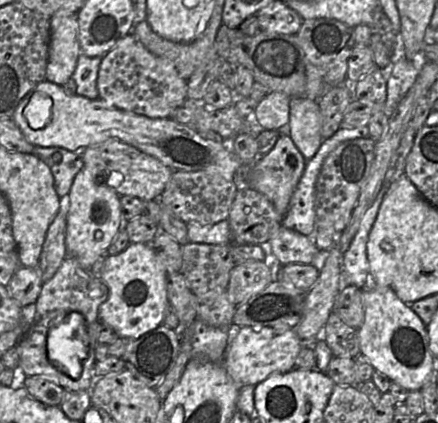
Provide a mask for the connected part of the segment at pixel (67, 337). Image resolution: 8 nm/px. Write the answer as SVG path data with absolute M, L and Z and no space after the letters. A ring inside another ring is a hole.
M72 312L47 337L47 355L71 378L77 378L89 353L89 335L82 314ZM63 365L63 366L62 366ZM67 368L67 369L66 369Z

